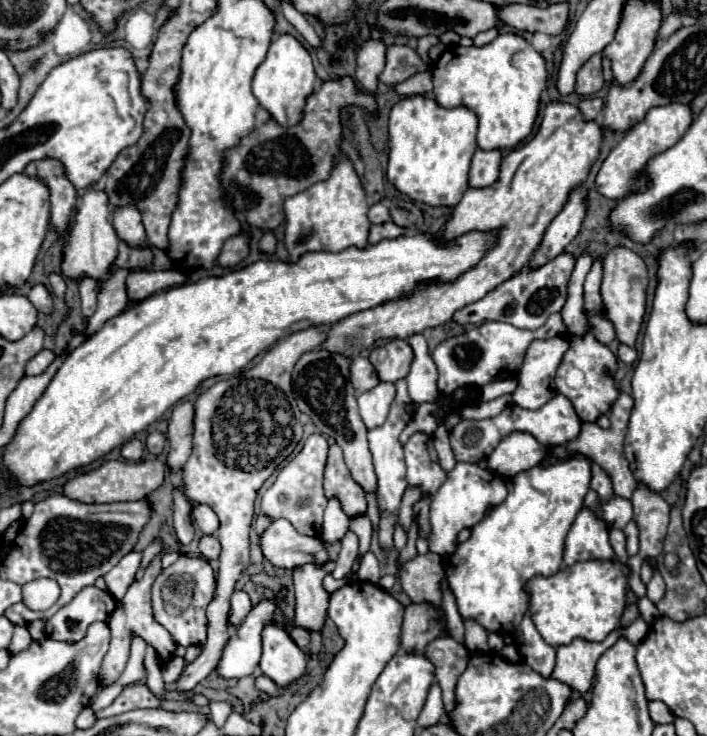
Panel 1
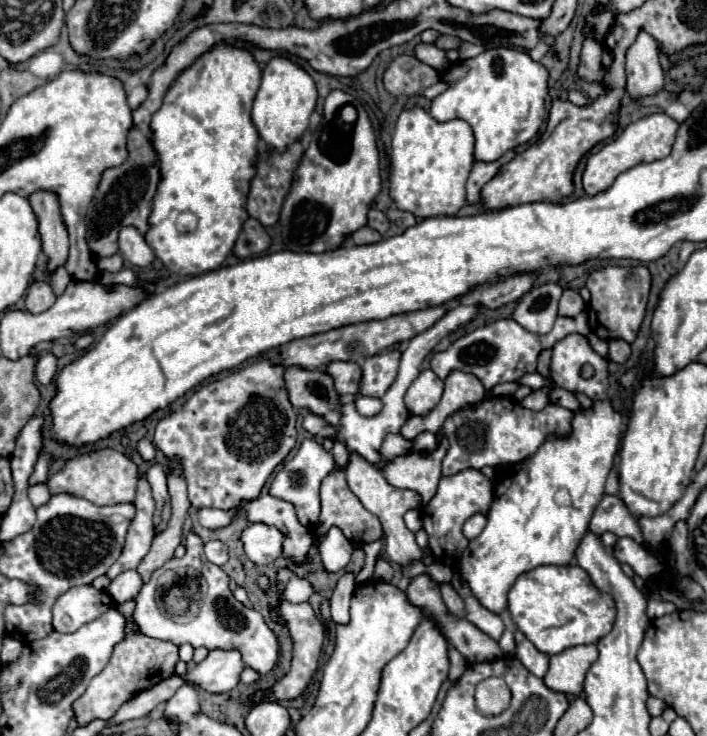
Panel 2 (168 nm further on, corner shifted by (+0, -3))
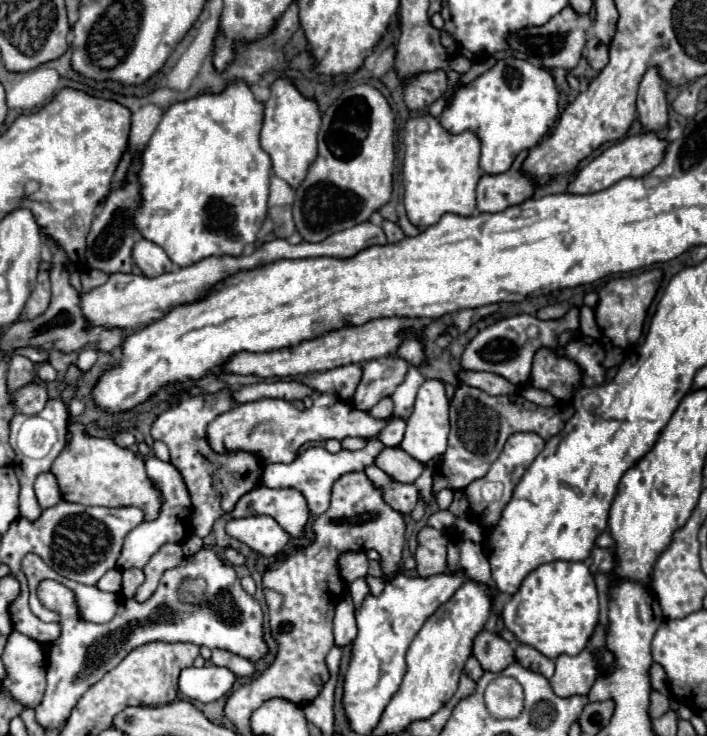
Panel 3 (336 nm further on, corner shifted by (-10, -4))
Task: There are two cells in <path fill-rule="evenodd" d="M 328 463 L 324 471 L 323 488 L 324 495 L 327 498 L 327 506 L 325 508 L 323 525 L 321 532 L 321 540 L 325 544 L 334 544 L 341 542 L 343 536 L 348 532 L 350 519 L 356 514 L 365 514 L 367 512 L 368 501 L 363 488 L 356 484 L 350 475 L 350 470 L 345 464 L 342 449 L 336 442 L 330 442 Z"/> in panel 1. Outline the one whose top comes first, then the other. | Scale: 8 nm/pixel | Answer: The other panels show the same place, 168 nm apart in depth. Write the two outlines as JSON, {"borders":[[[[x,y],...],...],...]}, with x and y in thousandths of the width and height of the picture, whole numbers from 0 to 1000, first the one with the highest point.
{"borders":[[[[467,601],[464,629],[458,640],[457,663],[463,678],[477,675],[494,704],[519,696],[521,681],[513,663],[504,658],[488,630],[484,610]]],[[[477,675],[463,678],[463,688],[460,690],[457,713],[454,723],[454,734],[460,739],[472,739],[482,736],[485,728],[492,723],[495,705],[484,693],[482,681]]]]}

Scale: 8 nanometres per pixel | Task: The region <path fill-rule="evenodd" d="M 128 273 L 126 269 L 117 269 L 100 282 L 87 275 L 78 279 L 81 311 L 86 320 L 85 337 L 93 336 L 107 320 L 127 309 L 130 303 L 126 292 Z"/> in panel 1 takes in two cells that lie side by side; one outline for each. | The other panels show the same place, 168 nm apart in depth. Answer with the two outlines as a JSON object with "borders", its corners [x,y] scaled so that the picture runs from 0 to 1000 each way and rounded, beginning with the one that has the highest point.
{"borders":[[[[165,365],[153,378],[140,383],[137,417],[133,427],[122,435],[122,447],[117,450],[120,458],[132,457],[143,448],[151,435],[180,420],[184,412],[178,397],[181,371],[178,365]]],[[[117,374],[109,382],[112,385],[112,402],[115,405],[115,423],[119,433],[127,432],[137,417],[137,399],[140,383],[136,378]]]]}

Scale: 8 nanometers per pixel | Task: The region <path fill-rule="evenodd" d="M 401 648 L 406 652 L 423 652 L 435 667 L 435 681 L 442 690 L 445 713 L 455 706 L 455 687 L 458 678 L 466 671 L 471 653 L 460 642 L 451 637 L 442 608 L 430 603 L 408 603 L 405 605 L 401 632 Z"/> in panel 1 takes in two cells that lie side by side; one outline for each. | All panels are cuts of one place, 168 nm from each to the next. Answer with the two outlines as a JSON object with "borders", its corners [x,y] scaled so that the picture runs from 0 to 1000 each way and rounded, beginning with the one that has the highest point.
{"borders":[[[[577,819],[573,822],[567,859],[567,880],[574,886],[598,886],[607,872],[636,857],[625,826],[608,819]]],[[[625,864],[607,872],[601,890],[615,906],[615,925],[625,938],[629,969],[644,959],[644,933],[648,921],[659,912],[666,887],[651,872]]]]}

